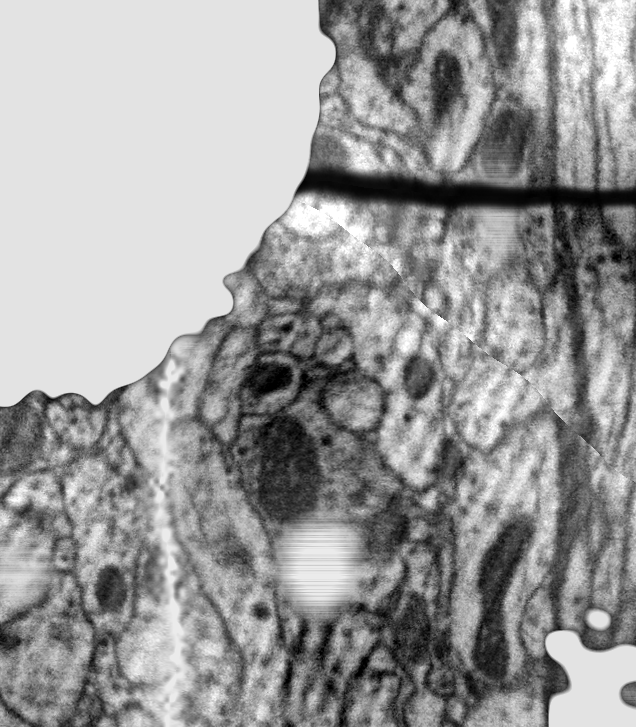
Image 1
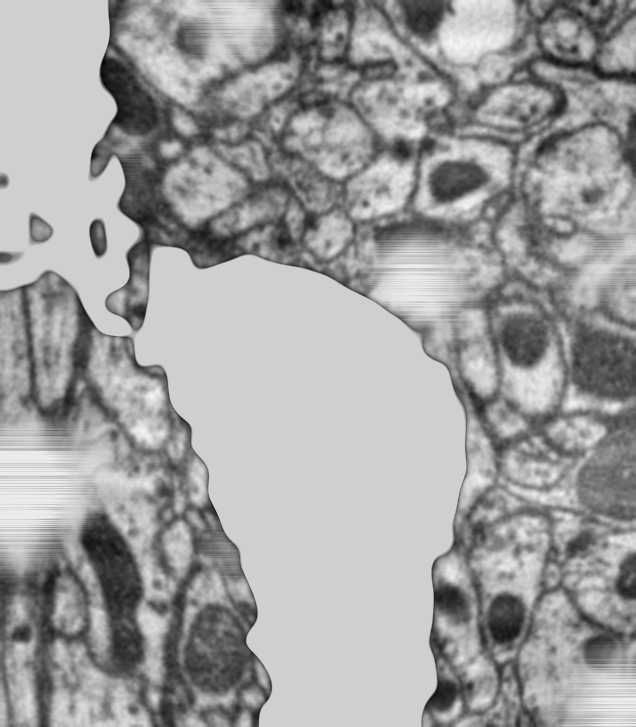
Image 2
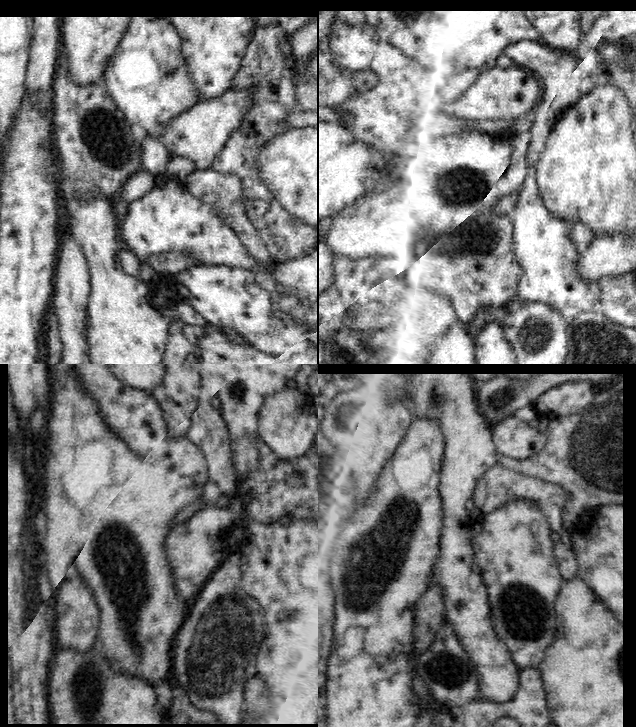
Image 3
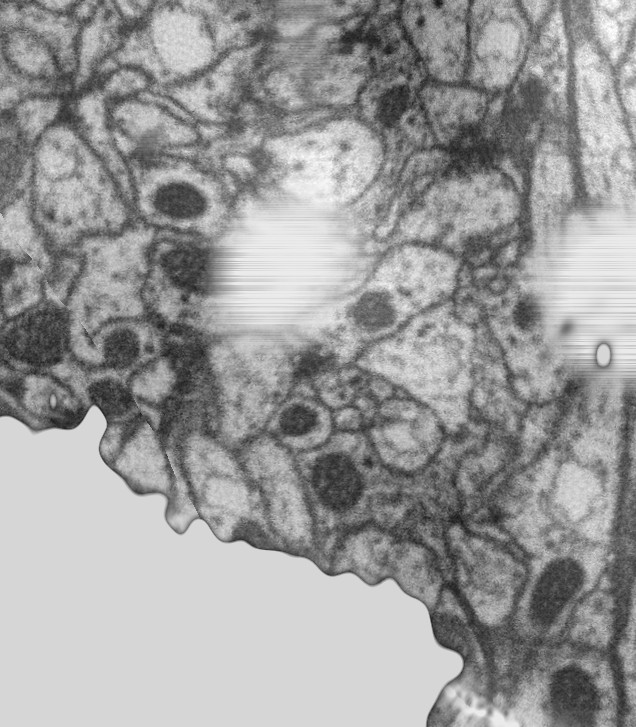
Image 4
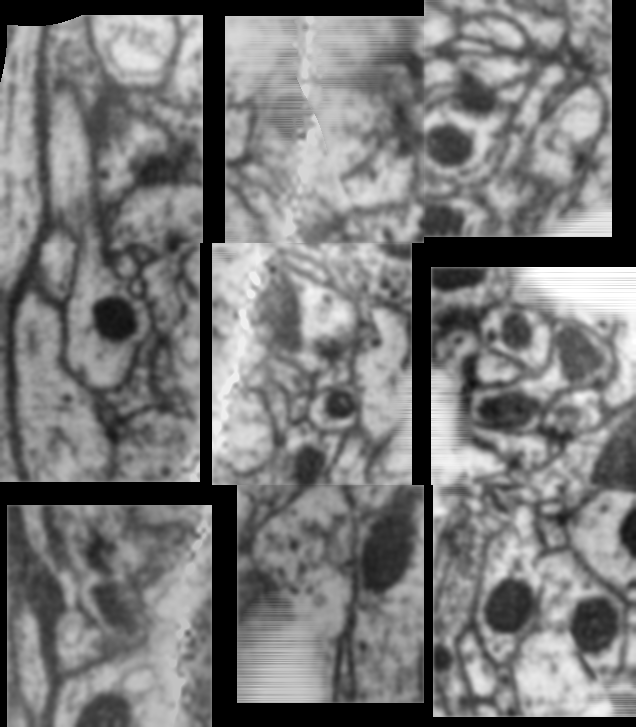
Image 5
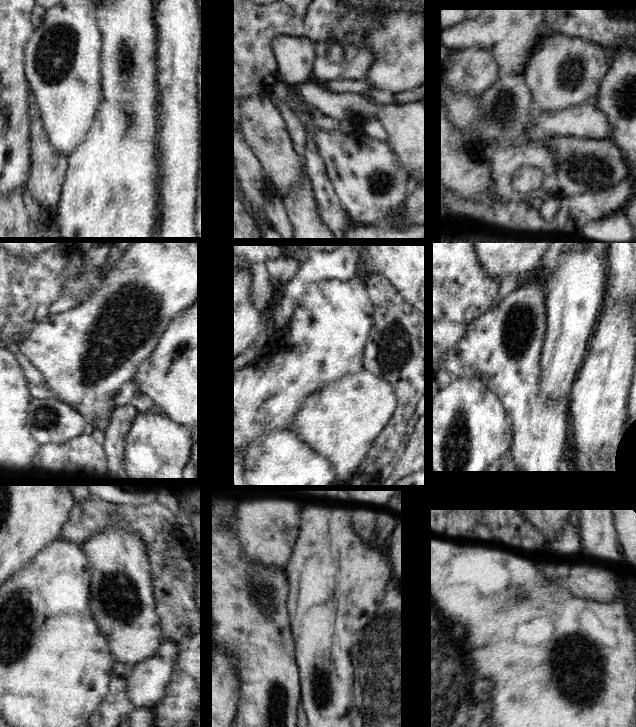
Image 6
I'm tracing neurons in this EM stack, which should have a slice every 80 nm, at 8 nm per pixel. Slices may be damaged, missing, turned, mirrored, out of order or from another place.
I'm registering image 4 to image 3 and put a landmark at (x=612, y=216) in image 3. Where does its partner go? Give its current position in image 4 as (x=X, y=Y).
(x=51, y=241)

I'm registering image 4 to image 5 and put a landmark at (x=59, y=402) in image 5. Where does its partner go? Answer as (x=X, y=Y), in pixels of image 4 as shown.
(x=581, y=420)

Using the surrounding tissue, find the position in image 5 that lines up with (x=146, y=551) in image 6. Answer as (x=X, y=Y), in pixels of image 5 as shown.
(x=487, y=559)

